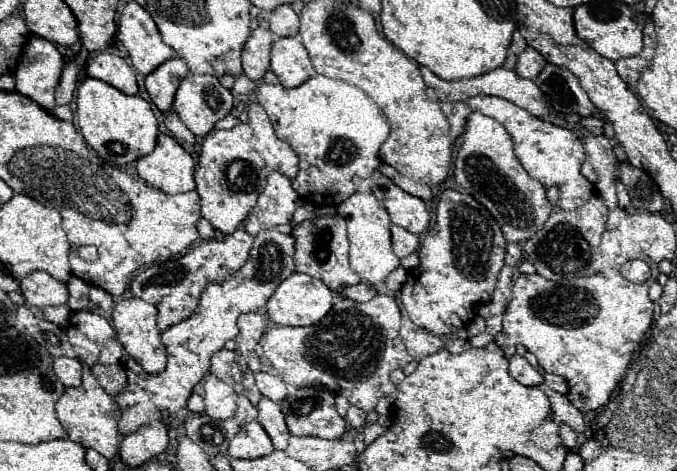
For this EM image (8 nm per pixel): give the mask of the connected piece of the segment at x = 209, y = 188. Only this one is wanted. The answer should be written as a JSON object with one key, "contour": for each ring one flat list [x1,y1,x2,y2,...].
{"contour":[[238,122,230,130,212,130,202,142,202,154,196,166,196,190,202,200,202,216,218,230,232,232,256,206,258,194,264,190,264,180,270,172,260,152,250,144,252,128,246,122]]}

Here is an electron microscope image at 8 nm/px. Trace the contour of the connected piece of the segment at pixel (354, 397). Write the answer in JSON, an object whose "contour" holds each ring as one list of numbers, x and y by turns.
{"contour":[[376,294,364,304,344,296,316,324,272,326,264,332,260,346,284,382,292,386,320,382,368,412,382,394,394,394,396,386,390,382,390,372,414,360,400,334,400,326,402,312,392,296]]}

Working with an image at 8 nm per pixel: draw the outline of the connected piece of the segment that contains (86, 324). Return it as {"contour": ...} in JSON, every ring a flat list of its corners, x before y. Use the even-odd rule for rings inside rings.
{"contour":[[92,310,72,312,70,314,70,324,80,328,88,338,98,342,100,346,104,346,114,336,114,328,110,326,110,322,104,316,92,312]]}

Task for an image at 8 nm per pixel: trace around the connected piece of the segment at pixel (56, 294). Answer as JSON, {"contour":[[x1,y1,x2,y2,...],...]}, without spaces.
{"contour":[[44,270,28,272,20,280,20,292,28,300,28,304,36,308,46,308,50,304,64,304,68,302,68,290,64,282,58,282]]}

